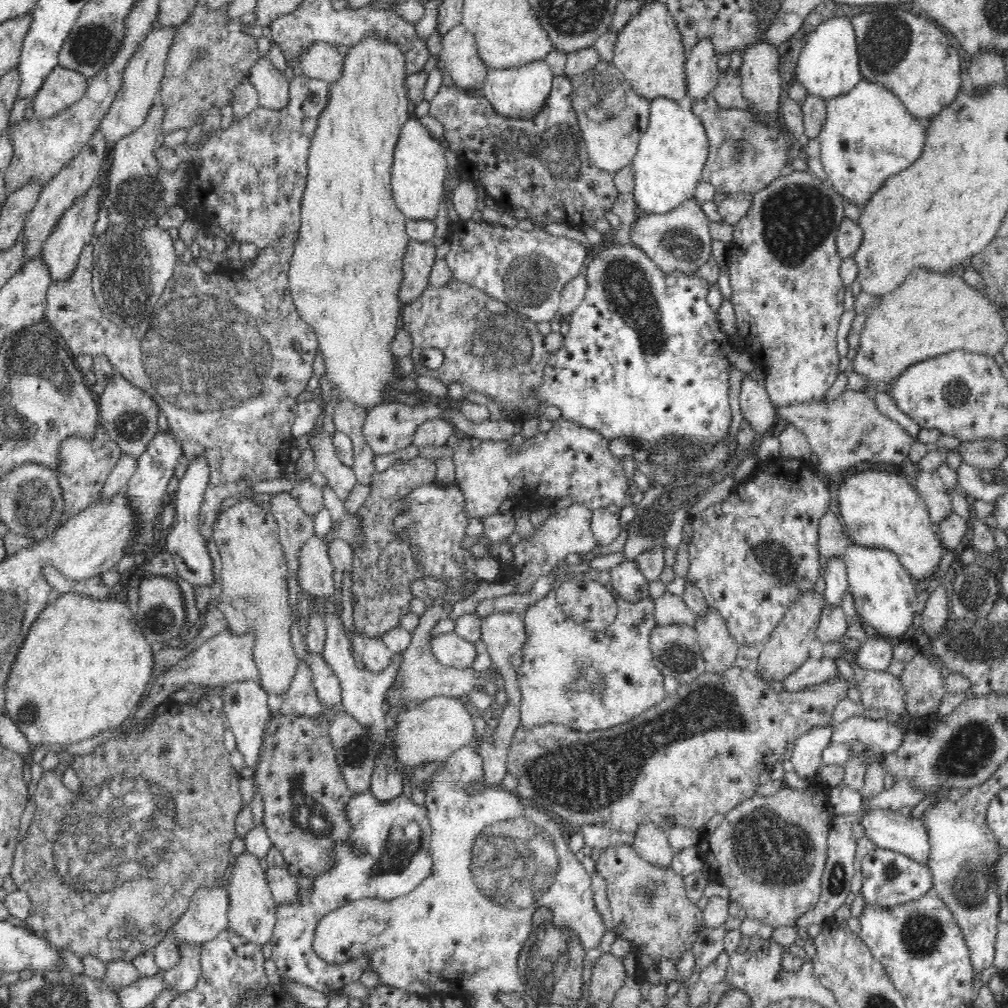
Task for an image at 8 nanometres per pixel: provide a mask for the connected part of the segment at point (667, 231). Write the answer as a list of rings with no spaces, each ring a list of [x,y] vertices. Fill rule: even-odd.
[[[695,198],[684,201],[678,208],[664,214],[640,214],[630,230],[631,242],[639,248],[652,263],[656,263],[664,273],[674,270],[697,272],[710,258],[710,220],[700,209],[700,202]]]

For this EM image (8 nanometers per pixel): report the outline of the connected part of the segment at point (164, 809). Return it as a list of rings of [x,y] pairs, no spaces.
[[[174,700],[164,701],[155,710],[153,721],[147,727],[116,736],[100,745],[90,755],[77,756],[72,762],[72,772],[75,772],[80,780],[80,788],[76,788],[76,792],[69,791],[61,784],[66,770],[64,762],[60,762],[53,771],[44,771],[36,784],[34,794],[35,818],[23,840],[17,844],[11,868],[14,883],[19,890],[28,894],[32,903],[29,917],[25,920],[31,932],[42,938],[50,938],[58,945],[73,951],[78,957],[90,955],[105,963],[112,960],[133,962],[136,956],[168,937],[169,928],[187,911],[191,897],[197,890],[218,883],[232,864],[230,843],[236,835],[235,821],[243,808],[243,800],[239,792],[240,772],[232,767],[230,753],[223,744],[225,724],[225,719],[217,712],[204,712],[198,705],[177,703]]]

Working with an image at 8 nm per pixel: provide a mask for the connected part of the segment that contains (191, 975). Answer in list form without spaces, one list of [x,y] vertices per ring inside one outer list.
[[[177,942],[180,960],[174,968],[163,971],[163,988],[174,988],[177,996],[196,986],[201,974],[200,946],[191,942]]]

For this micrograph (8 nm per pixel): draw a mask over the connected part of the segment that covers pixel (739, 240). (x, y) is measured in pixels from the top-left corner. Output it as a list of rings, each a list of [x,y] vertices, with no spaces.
[[[793,171],[786,176],[780,175],[776,180],[752,195],[750,208],[746,216],[733,225],[733,238],[732,241],[727,243],[727,266],[730,271],[730,285],[732,286],[730,301],[734,307],[734,313],[736,313],[738,332],[744,340],[746,353],[753,358],[756,365],[764,369],[764,383],[770,401],[780,410],[793,405],[823,401],[826,391],[834,384],[834,379],[838,374],[840,354],[837,351],[837,334],[840,326],[840,316],[845,312],[845,287],[840,277],[842,259],[840,259],[837,251],[836,235],[845,216],[843,209],[845,203],[843,202],[846,202],[846,200],[836,192],[836,189],[828,180],[822,181],[806,171]]]

